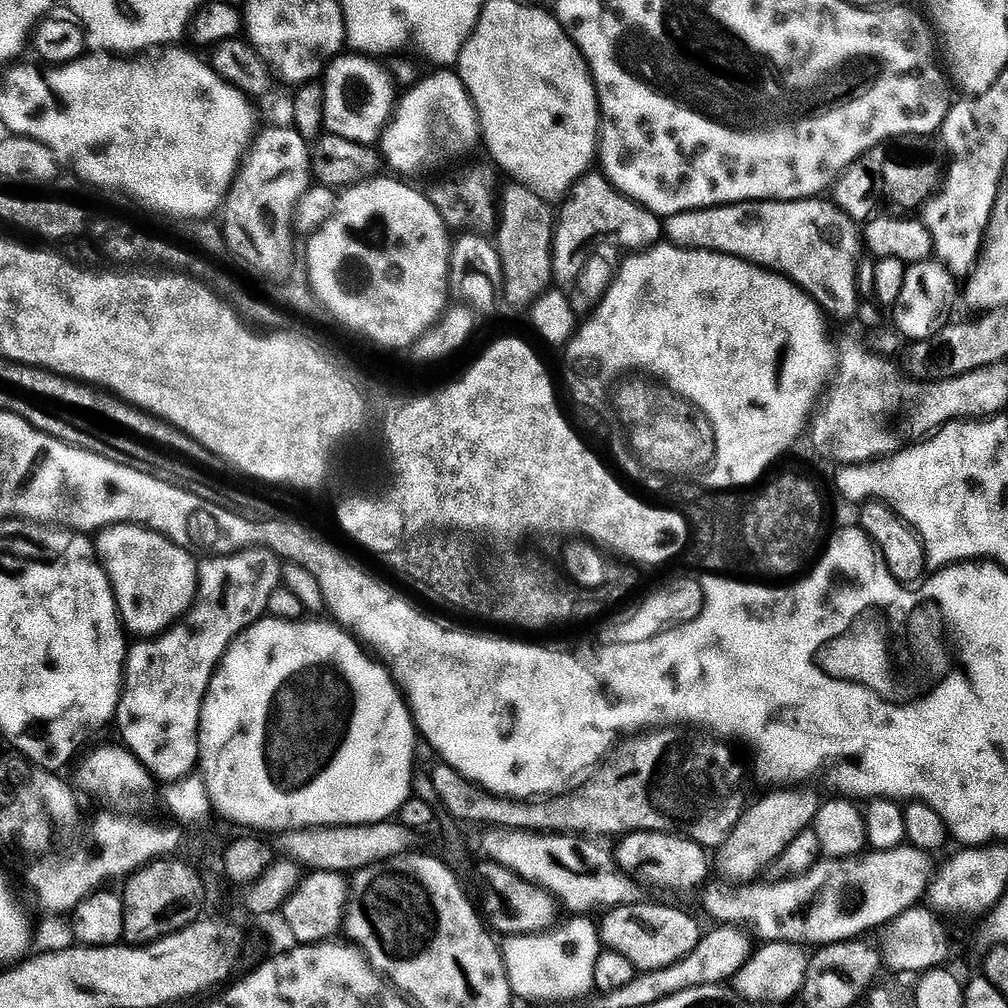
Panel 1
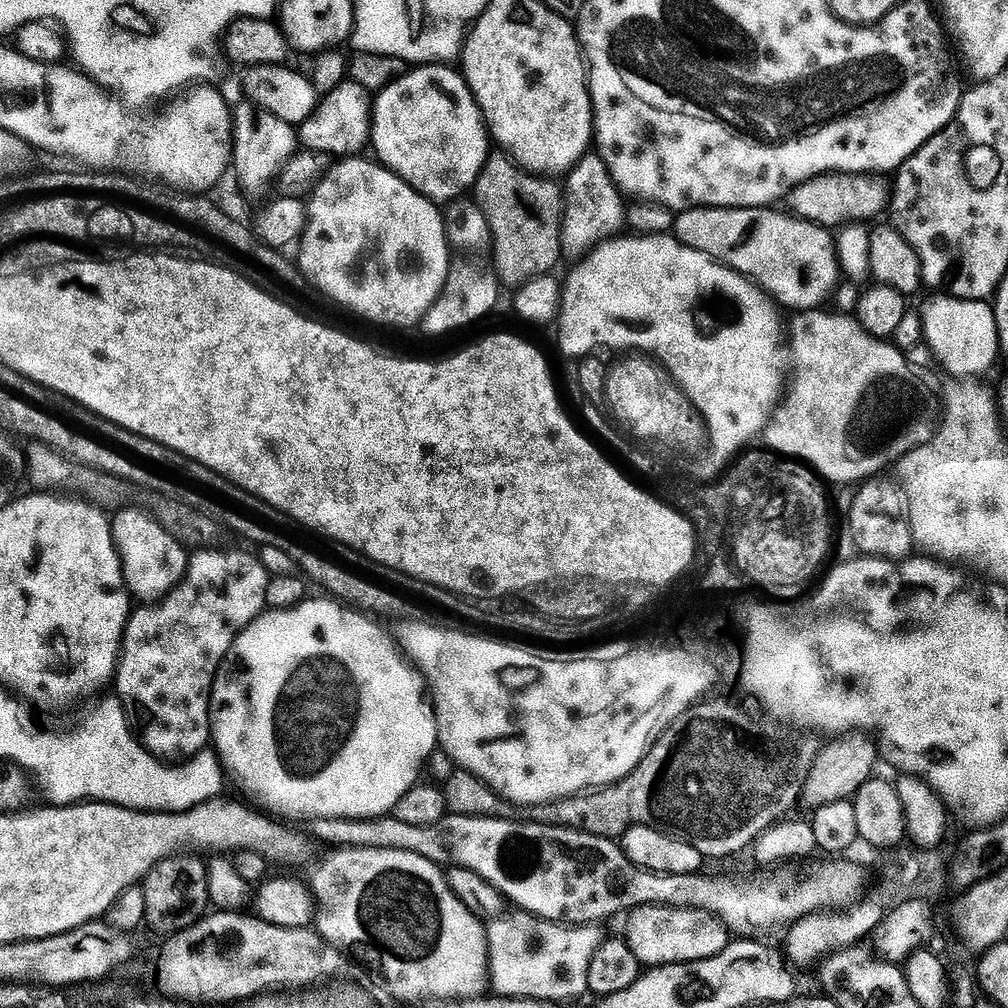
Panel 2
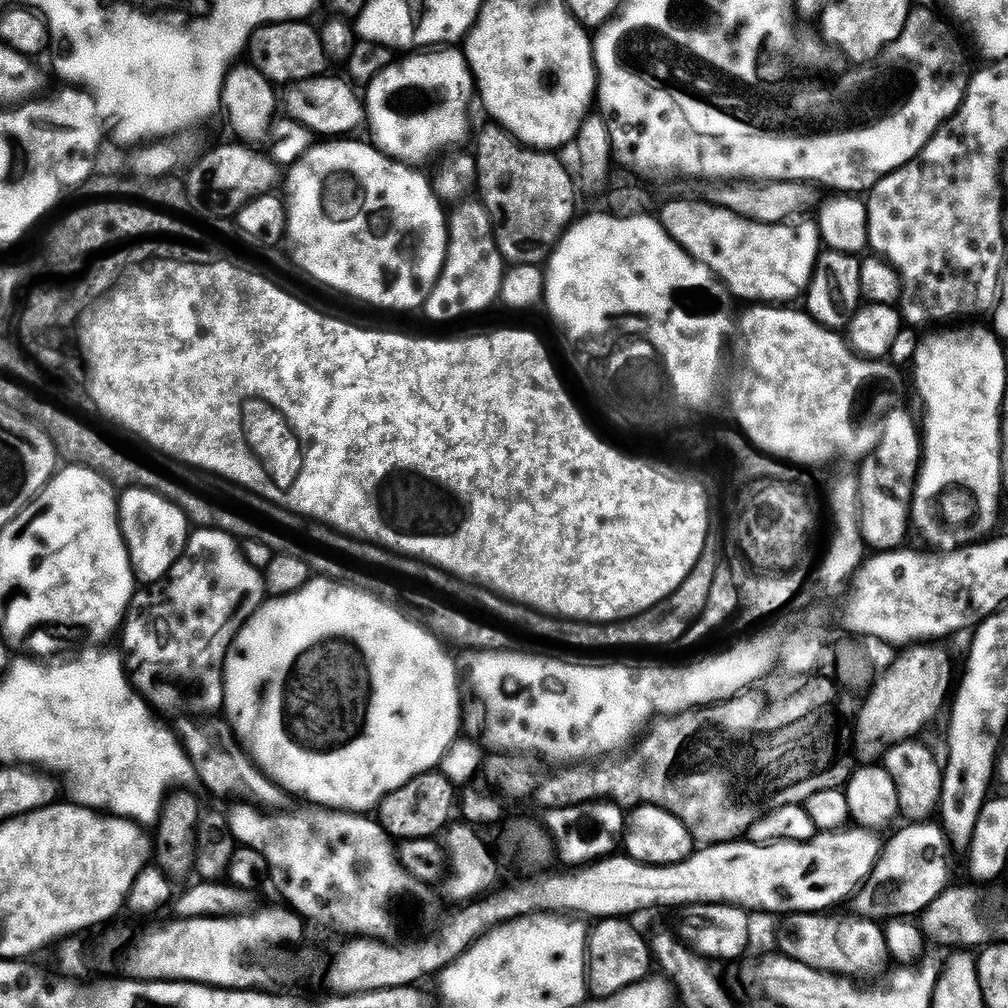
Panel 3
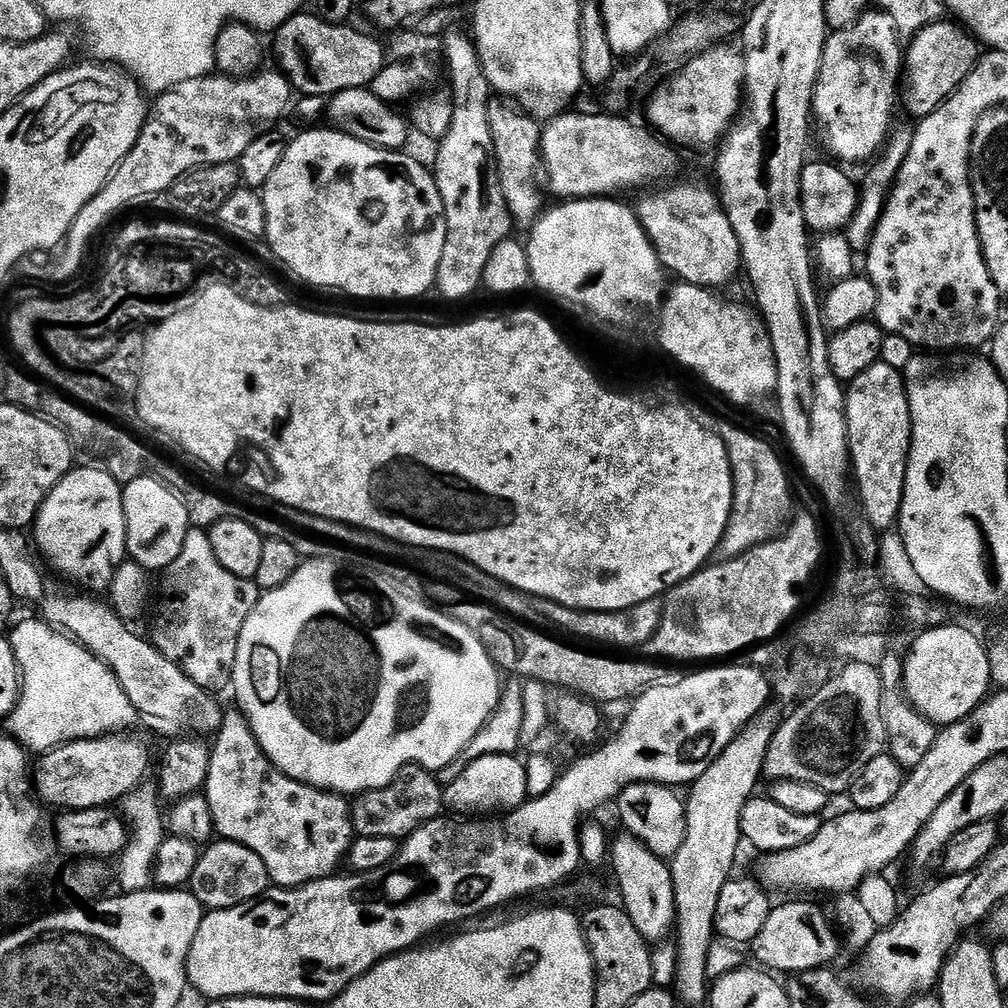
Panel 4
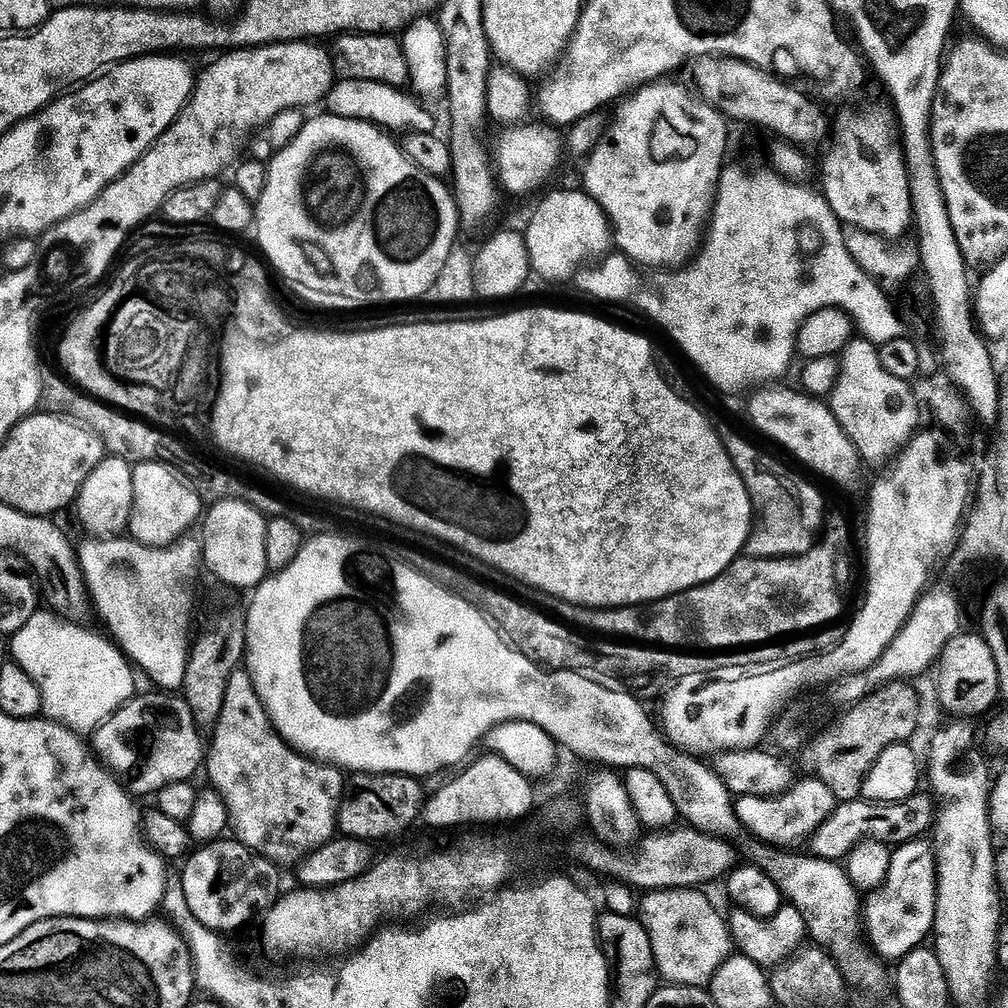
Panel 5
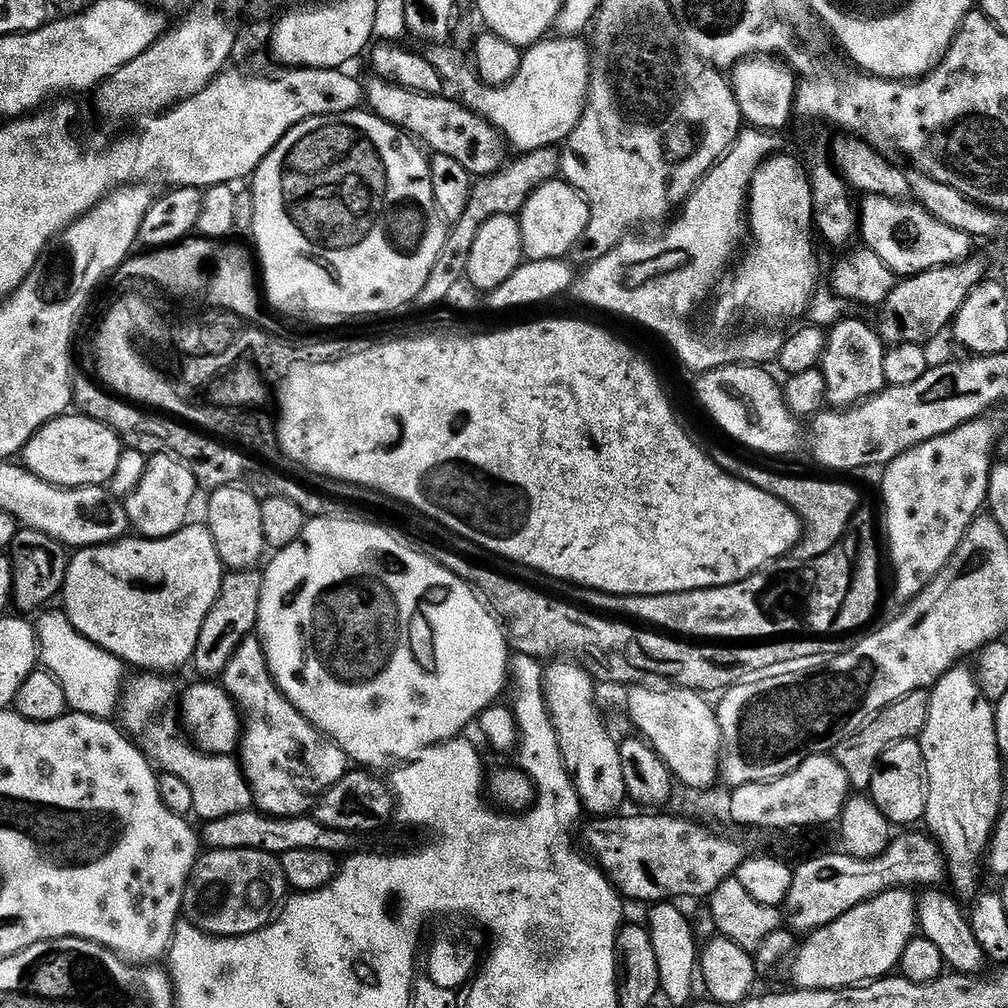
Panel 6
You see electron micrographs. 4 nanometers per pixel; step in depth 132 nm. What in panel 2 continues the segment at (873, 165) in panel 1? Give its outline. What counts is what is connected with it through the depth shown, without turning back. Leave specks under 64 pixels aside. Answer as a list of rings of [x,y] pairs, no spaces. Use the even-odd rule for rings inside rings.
[[[828,173],[815,176],[789,191],[786,203],[797,219],[808,220],[821,227],[838,228],[849,222],[868,222],[886,206],[886,188],[875,177],[853,173]]]

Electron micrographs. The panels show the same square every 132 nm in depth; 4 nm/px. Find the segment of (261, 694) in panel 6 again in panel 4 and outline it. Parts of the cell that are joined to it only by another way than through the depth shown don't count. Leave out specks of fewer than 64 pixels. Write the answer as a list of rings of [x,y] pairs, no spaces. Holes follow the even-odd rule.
[[[238,710],[224,712],[224,721],[211,745],[210,774],[202,789],[210,802],[217,833],[225,840],[233,840],[258,854],[266,862],[268,879],[277,888],[298,888],[312,880],[331,877],[339,864],[345,863],[354,839],[352,809],[341,793],[315,788],[290,778],[268,761],[262,746],[256,741],[248,720]]]

